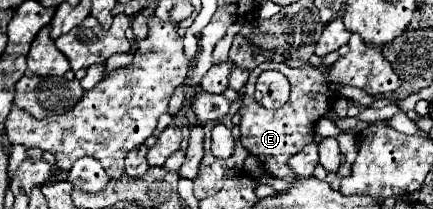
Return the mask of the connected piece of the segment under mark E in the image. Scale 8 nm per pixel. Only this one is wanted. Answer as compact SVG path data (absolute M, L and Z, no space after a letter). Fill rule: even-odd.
M352 34L348 46L350 46L348 54L340 56L334 64L312 66L310 62L306 62L300 68L290 68L286 64L264 62L262 66L256 66L256 70L250 72L250 78L248 78L246 86L242 88L242 100L244 102L242 102L242 108L240 108L240 114L242 114L240 142L250 154L254 154L260 160L260 164L264 166L264 170L270 176L286 178L288 182L294 180L294 174L288 168L288 158L294 156L296 152L300 152L306 144L310 144L314 140L316 122L332 110L334 102L340 96L338 90L342 86L356 86L356 88L366 90L368 94L388 94L388 92L394 92L400 86L400 78L394 74L390 62L384 60L380 48L366 48L364 42L360 42L360 36L356 36L356 34ZM264 70L282 72L292 86L290 100L278 110L268 110L268 108L260 106L254 98L256 78Z

